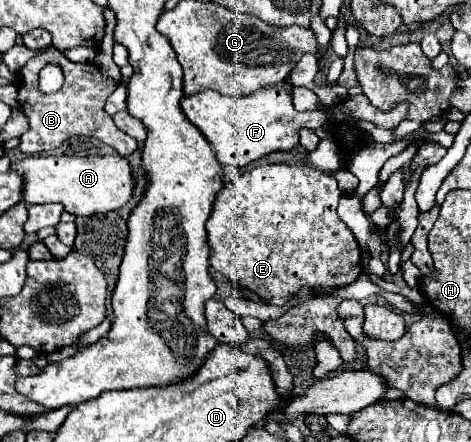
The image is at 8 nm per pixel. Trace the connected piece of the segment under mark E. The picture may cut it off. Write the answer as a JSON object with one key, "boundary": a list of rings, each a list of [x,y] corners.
{"boundary":[[[263,164],[263,166],[255,166],[255,168],[251,168],[249,172],[245,172],[241,178],[237,178],[233,184],[229,184],[227,188],[223,188],[221,194],[217,196],[215,206],[213,206],[213,214],[211,214],[211,218],[207,220],[207,244],[209,244],[209,248],[211,248],[211,258],[209,258],[211,266],[213,266],[217,272],[221,272],[233,286],[245,286],[245,288],[249,288],[251,292],[255,292],[255,294],[257,294],[261,300],[265,300],[267,304],[283,306],[285,302],[293,300],[295,294],[297,294],[303,286],[309,286],[309,288],[315,290],[315,298],[297,304],[295,308],[291,308],[291,310],[289,310],[285,316],[281,316],[279,320],[269,320],[269,322],[265,322],[265,332],[267,332],[273,340],[283,342],[283,344],[289,344],[289,346],[305,346],[305,344],[313,344],[313,342],[315,342],[315,332],[319,330],[319,332],[325,332],[325,334],[331,338],[331,342],[339,348],[343,360],[353,360],[353,358],[355,358],[355,342],[353,342],[353,338],[347,334],[347,330],[345,330],[345,326],[343,326],[343,322],[341,322],[341,318],[339,318],[339,314],[337,314],[337,310],[335,310],[335,304],[339,304],[339,302],[343,300],[343,298],[335,296],[335,290],[337,290],[339,286],[345,286],[345,284],[349,284],[349,282],[353,282],[353,280],[359,278],[359,274],[361,274],[361,246],[357,244],[357,240],[355,240],[353,232],[349,230],[349,226],[337,216],[337,204],[339,204],[339,198],[341,198],[341,196],[343,196],[343,192],[341,192],[341,188],[339,188],[339,184],[337,184],[337,180],[335,180],[335,176],[333,176],[331,172],[315,170],[315,168],[309,168],[309,166],[289,166],[289,164]]]}

